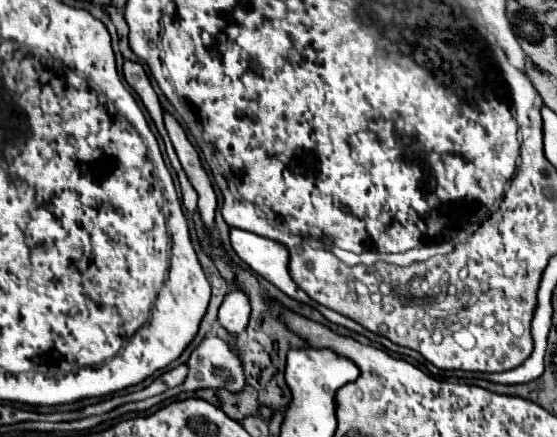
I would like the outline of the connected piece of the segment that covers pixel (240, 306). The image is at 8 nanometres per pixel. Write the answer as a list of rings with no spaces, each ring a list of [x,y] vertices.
[[[230,292],[220,310],[218,310],[218,322],[220,326],[230,332],[232,336],[238,336],[240,332],[246,330],[248,324],[248,316],[250,316],[250,304],[248,298],[244,296],[244,292]]]

